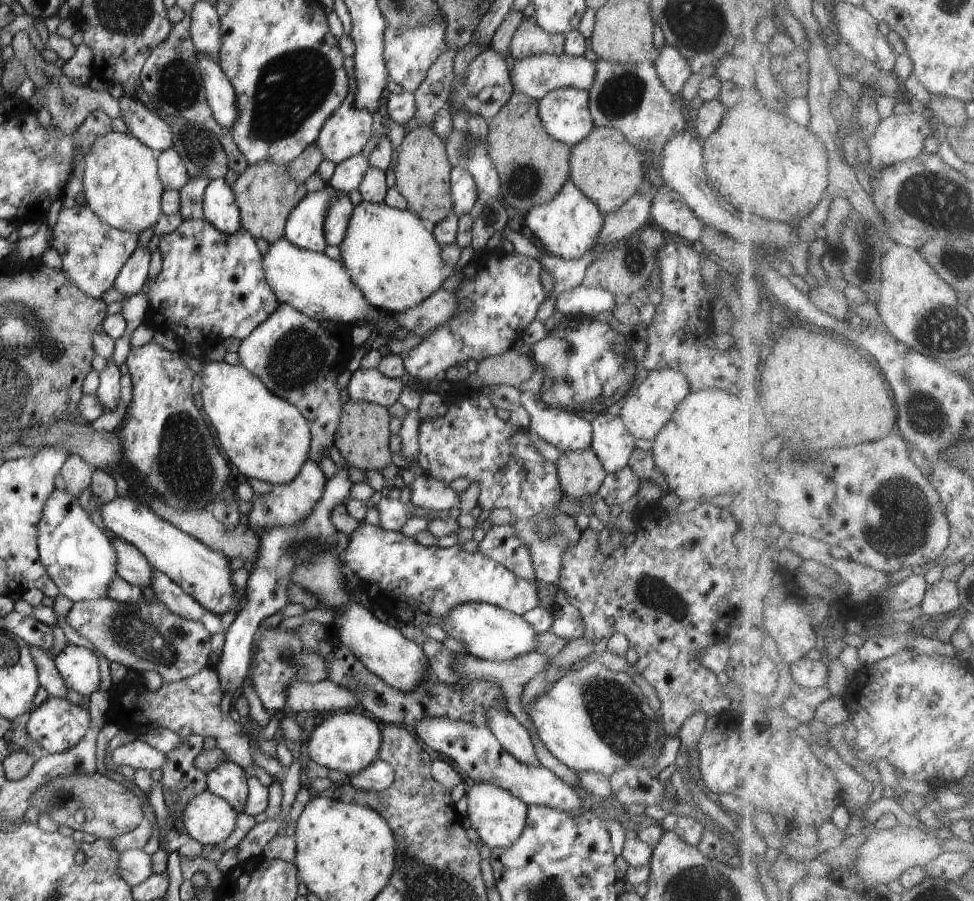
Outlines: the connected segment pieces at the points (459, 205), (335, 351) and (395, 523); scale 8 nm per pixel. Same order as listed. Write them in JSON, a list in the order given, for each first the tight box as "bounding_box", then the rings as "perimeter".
[{"bounding_box":[450,168,480,217],"perimeter":[[[451,168],[450,172],[450,194],[452,197],[452,214],[457,217],[467,215],[472,206],[476,204],[476,198],[480,193],[474,178],[467,170],[462,168]]]},{"bounding_box":[237,304,351,464],"perimeter":[[[280,304],[252,334],[248,334],[237,355],[240,365],[252,372],[272,392],[290,402],[308,420],[312,440],[308,460],[320,464],[322,456],[329,456],[329,447],[334,446],[342,405],[337,388],[338,368],[334,367],[338,354],[351,347],[348,336],[344,341],[328,332],[322,323],[314,320],[289,304]]]},{"bounding_box":[377,497,432,531],"perimeter":[[[391,497],[377,500],[377,510],[379,512],[379,526],[382,530],[400,531],[402,526],[412,518],[412,516],[422,516],[426,520],[431,520],[432,509],[408,506],[400,499]]]}]

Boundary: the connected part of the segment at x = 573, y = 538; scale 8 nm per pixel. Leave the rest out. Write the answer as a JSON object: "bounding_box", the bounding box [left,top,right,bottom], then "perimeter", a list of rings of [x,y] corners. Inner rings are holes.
{"bounding_box":[416,386,582,585],"perimeter":[[[464,386],[452,387],[449,389],[445,398],[452,399],[448,410],[444,416],[434,418],[428,422],[423,422],[418,428],[419,452],[416,456],[420,468],[428,478],[440,480],[444,484],[450,483],[456,478],[468,478],[472,482],[480,484],[480,494],[477,506],[481,510],[510,510],[514,514],[514,522],[511,526],[516,532],[518,539],[528,548],[531,555],[531,562],[536,571],[536,580],[538,582],[553,583],[557,585],[562,571],[562,556],[565,548],[575,544],[582,537],[582,530],[577,526],[576,518],[564,514],[558,510],[558,503],[561,502],[565,493],[562,491],[559,475],[554,462],[550,462],[542,456],[532,444],[530,431],[514,426],[510,421],[504,422],[496,415],[496,407],[492,402],[482,396],[479,392],[472,392]],[[546,513],[552,516],[555,521],[555,536],[547,540],[541,540],[535,528],[535,514]]]}

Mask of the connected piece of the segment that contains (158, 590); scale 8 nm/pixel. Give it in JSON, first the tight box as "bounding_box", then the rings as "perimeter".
{"bounding_box":[150,571,222,635],"perimeter":[[[155,571],[154,578],[150,582],[150,587],[157,600],[164,602],[168,606],[168,610],[172,610],[174,614],[178,614],[180,618],[188,618],[188,620],[201,622],[206,626],[206,630],[211,635],[222,630],[222,626],[220,626],[221,616],[216,616],[210,610],[206,610],[204,606],[200,606],[199,602],[196,602],[189,594],[186,594],[166,574]]]}

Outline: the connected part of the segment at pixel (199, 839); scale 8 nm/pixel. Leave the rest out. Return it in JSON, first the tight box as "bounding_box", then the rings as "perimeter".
{"bounding_box":[182,789,237,846],"perimeter":[[[206,789],[186,802],[182,822],[189,838],[200,846],[219,846],[232,834],[237,818],[232,804]]]}

